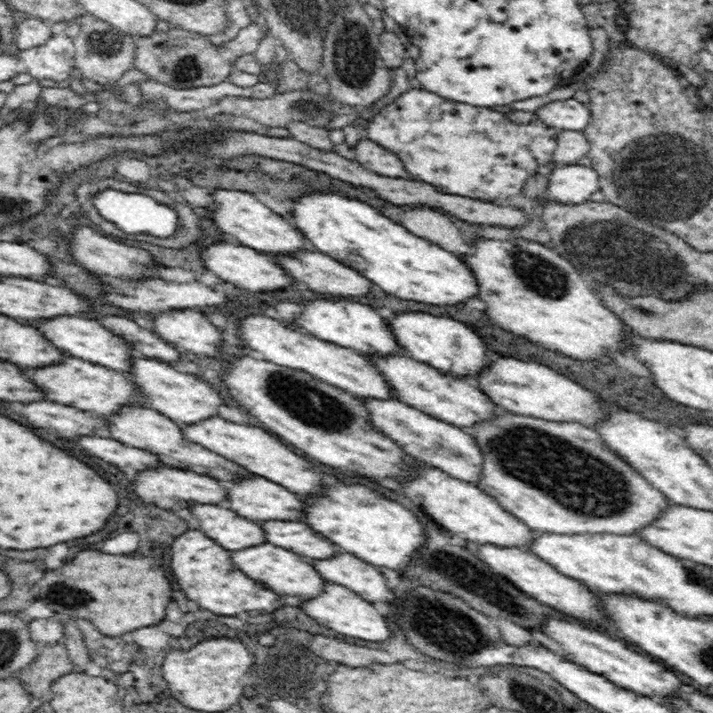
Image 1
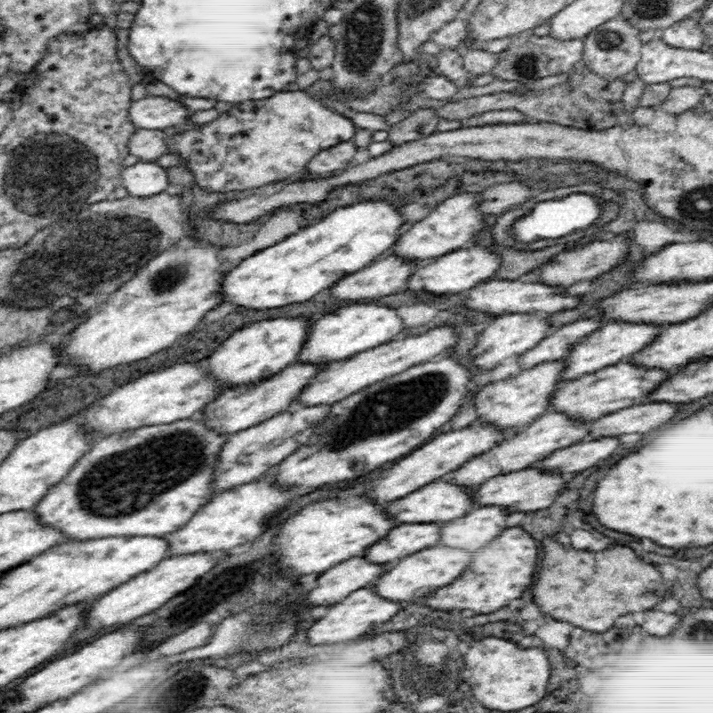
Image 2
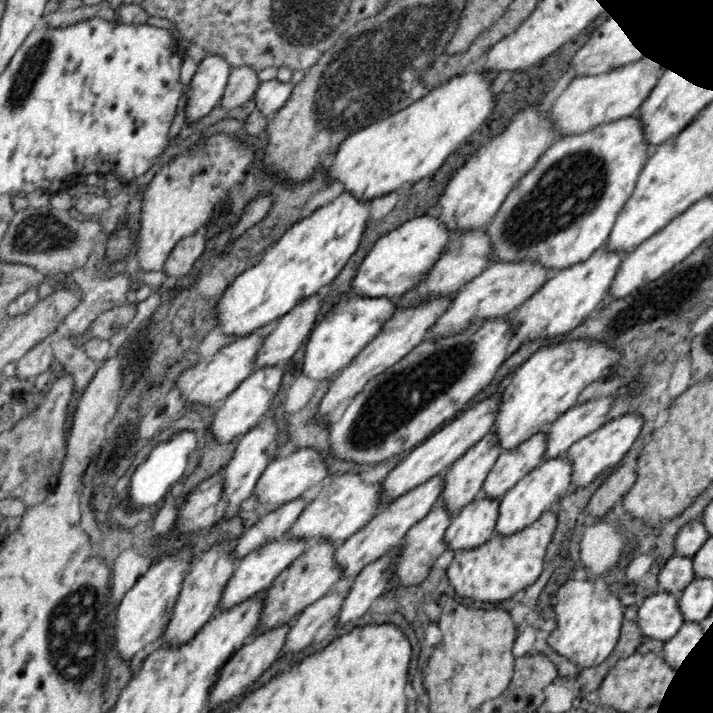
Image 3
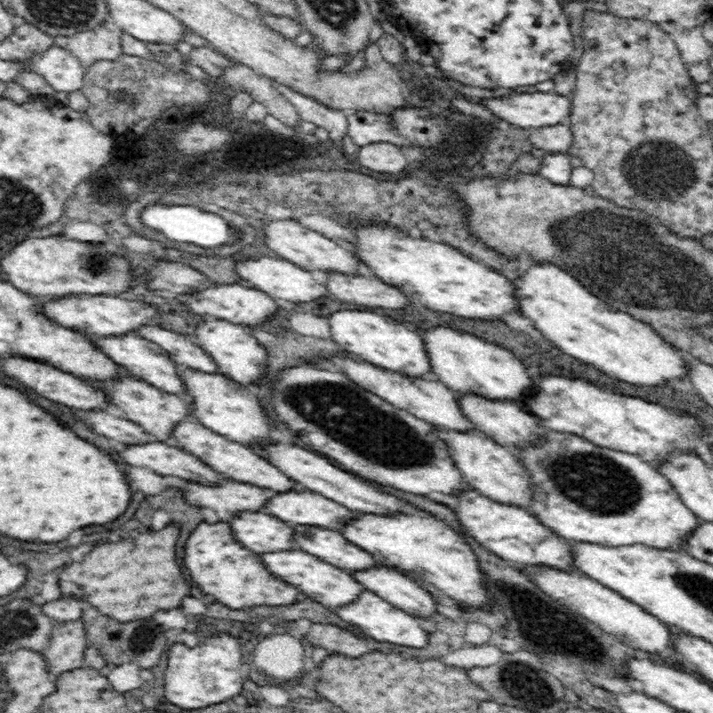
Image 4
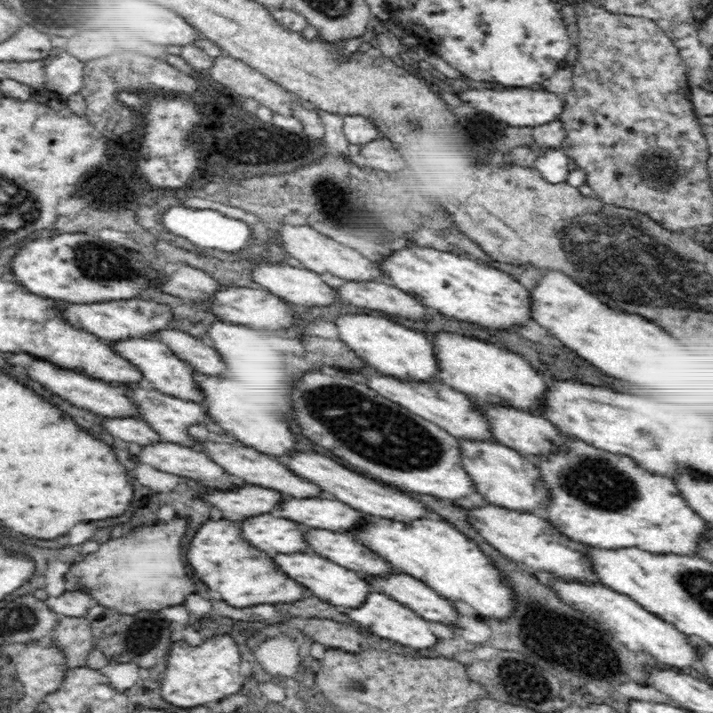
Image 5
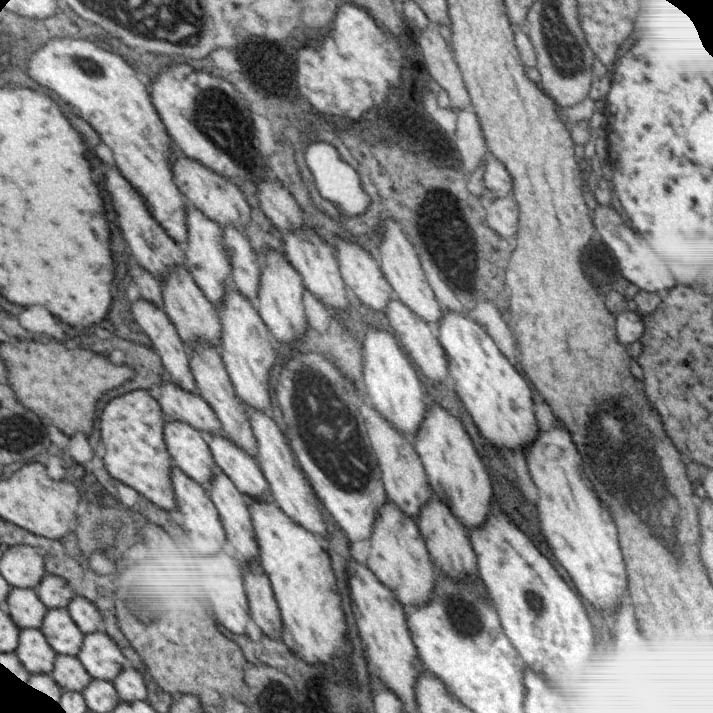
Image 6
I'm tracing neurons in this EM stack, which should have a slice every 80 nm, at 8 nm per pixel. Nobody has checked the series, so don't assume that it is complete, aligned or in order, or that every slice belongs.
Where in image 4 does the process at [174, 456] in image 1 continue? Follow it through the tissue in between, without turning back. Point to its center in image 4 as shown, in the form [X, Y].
[228, 457]

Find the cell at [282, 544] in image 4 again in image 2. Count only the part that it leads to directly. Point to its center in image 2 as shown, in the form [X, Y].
[473, 532]

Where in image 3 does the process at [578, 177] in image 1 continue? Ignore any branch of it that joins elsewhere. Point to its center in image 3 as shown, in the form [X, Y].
[269, 96]

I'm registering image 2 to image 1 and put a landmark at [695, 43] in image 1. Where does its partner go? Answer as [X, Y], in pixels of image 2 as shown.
[17, 43]

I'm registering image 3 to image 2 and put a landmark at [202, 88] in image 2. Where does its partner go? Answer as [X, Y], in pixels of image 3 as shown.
[172, 108]

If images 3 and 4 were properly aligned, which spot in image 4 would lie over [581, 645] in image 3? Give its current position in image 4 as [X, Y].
[182, 678]

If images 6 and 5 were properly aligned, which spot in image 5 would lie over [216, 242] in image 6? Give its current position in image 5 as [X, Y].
[175, 357]

